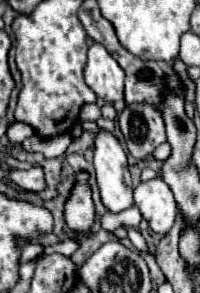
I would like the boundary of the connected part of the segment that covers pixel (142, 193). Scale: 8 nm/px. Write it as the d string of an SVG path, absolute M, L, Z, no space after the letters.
M162 178L140 182L134 190L134 202L156 234L166 234L176 218L176 200Z

